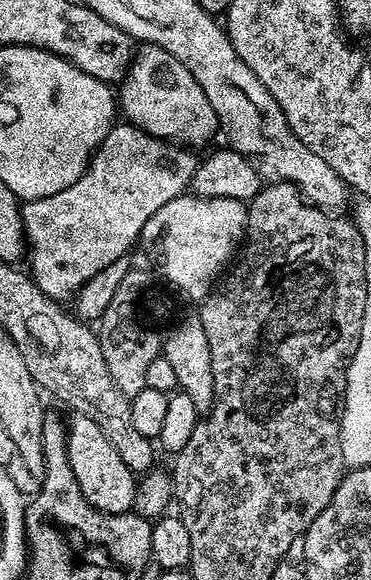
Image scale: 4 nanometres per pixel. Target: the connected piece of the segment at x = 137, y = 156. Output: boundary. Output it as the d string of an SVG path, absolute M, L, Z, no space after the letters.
M116 123L99 144L87 172L77 179L65 191L49 195L45 199L33 199L22 206L23 236L26 248L31 253L29 276L42 293L54 301L63 303L74 298L79 290L87 284L97 271L109 267L117 259L128 256L132 251L131 244L140 240L145 223L165 203L184 196L188 192L195 169L200 158L194 157L192 150L180 147L170 140L154 137L130 123Z

